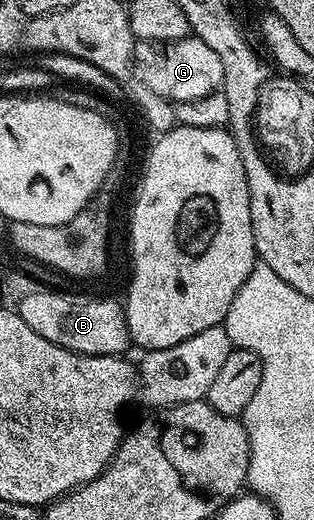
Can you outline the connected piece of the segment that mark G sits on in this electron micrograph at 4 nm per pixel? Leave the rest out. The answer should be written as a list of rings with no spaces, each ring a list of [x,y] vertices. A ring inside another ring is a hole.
[[[196,38],[171,40],[164,47],[158,46],[153,42],[145,42],[136,49],[135,56],[140,63],[141,60],[145,63],[144,87],[149,88],[152,92],[159,94],[170,102],[201,100],[205,96],[210,96],[213,92],[218,91],[225,82],[225,71],[223,70],[223,62],[219,58],[219,54],[215,54],[215,50],[211,50],[211,46],[207,46],[207,42]]]

